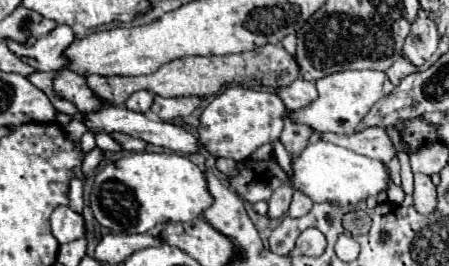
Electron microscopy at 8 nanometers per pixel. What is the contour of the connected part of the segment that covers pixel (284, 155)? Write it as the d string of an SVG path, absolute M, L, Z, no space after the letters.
M276 142L276 148L274 148L274 156L282 169L288 174L290 178L293 176L291 167L291 156L290 153L284 148L283 144Z

